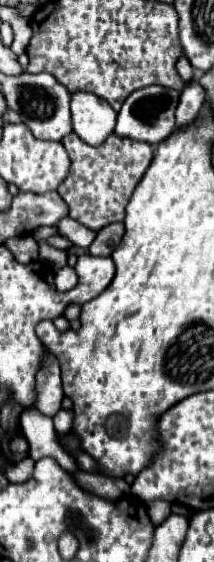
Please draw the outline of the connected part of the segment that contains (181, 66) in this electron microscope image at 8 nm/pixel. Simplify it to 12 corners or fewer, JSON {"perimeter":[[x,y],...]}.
{"perimeter":[[186,56],[178,58],[176,70],[184,78],[190,82],[194,78],[194,68],[190,62],[186,62]]}

